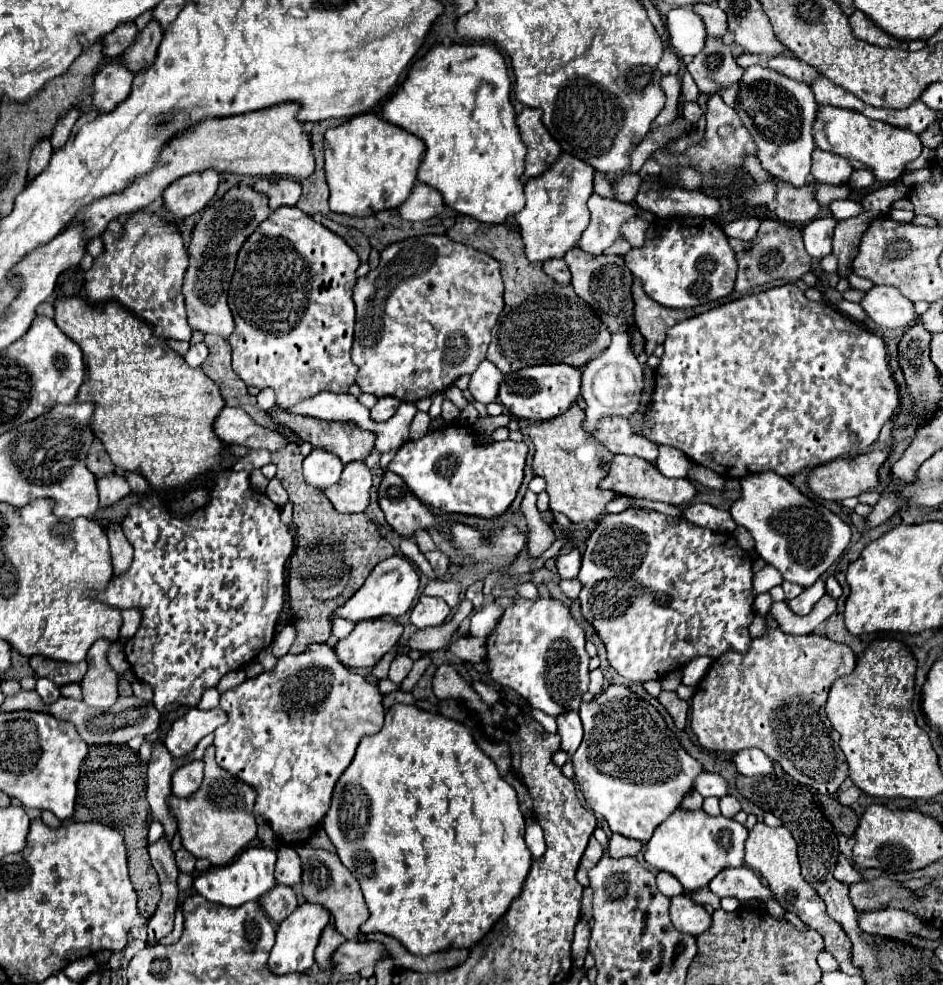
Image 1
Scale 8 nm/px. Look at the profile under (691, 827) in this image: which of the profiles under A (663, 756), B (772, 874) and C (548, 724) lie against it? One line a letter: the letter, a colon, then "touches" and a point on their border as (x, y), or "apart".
A: touches (660, 823)
B: touches (743, 847)
C: apart

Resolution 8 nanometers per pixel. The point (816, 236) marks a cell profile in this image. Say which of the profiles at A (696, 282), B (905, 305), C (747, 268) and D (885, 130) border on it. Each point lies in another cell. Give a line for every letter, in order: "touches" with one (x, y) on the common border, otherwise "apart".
A: apart
B: apart
C: touches (803, 244)
D: apart

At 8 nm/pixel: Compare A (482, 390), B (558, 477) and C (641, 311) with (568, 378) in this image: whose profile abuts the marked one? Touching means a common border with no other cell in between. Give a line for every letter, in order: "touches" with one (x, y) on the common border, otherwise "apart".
A: touches (499, 387)
B: touches (555, 417)
C: apart

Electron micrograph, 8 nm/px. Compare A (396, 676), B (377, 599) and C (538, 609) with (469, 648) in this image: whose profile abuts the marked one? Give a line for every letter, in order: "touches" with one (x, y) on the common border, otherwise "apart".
A: apart
B: apart
C: touches (485, 649)

